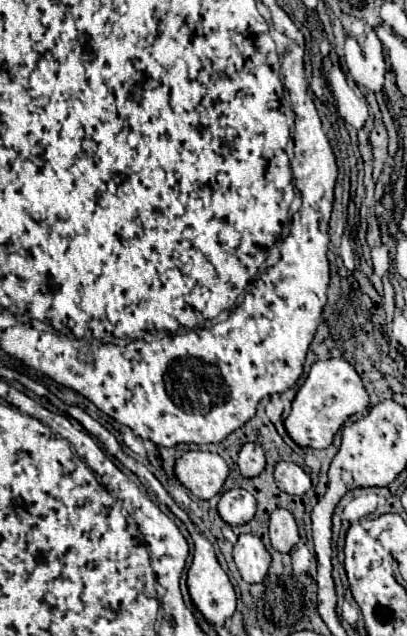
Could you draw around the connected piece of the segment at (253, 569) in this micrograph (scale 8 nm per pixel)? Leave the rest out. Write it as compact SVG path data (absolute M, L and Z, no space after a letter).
M239 535L233 549L237 571L247 583L261 583L271 567L271 553L255 535Z

